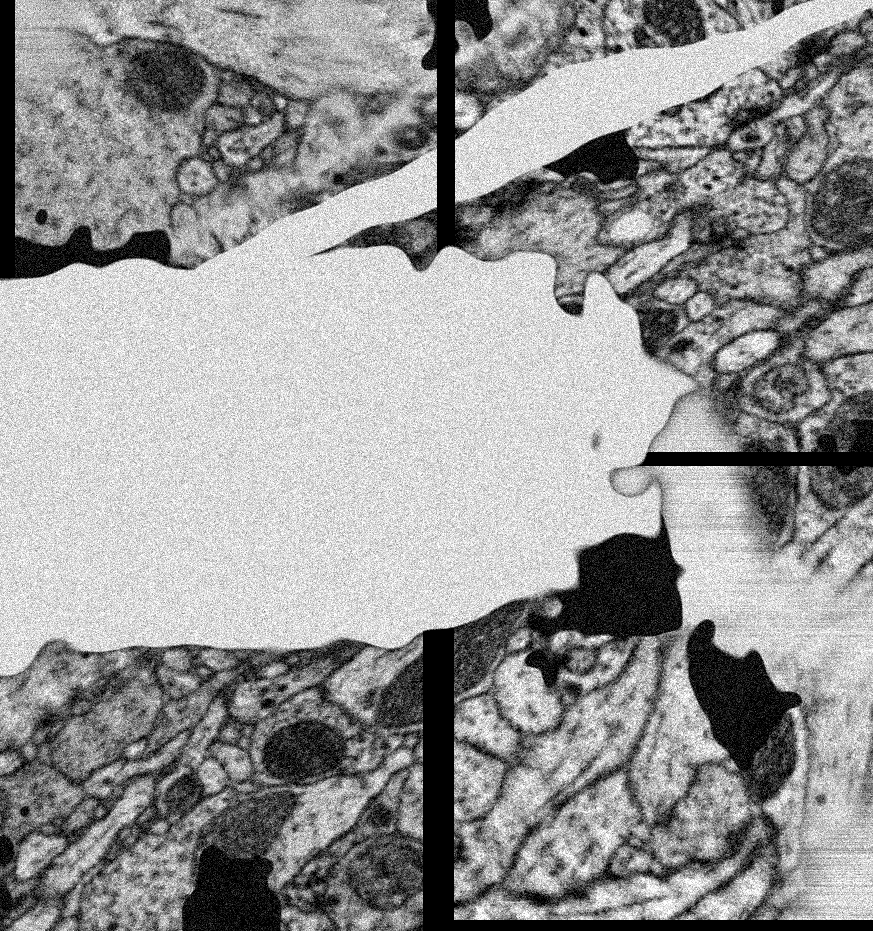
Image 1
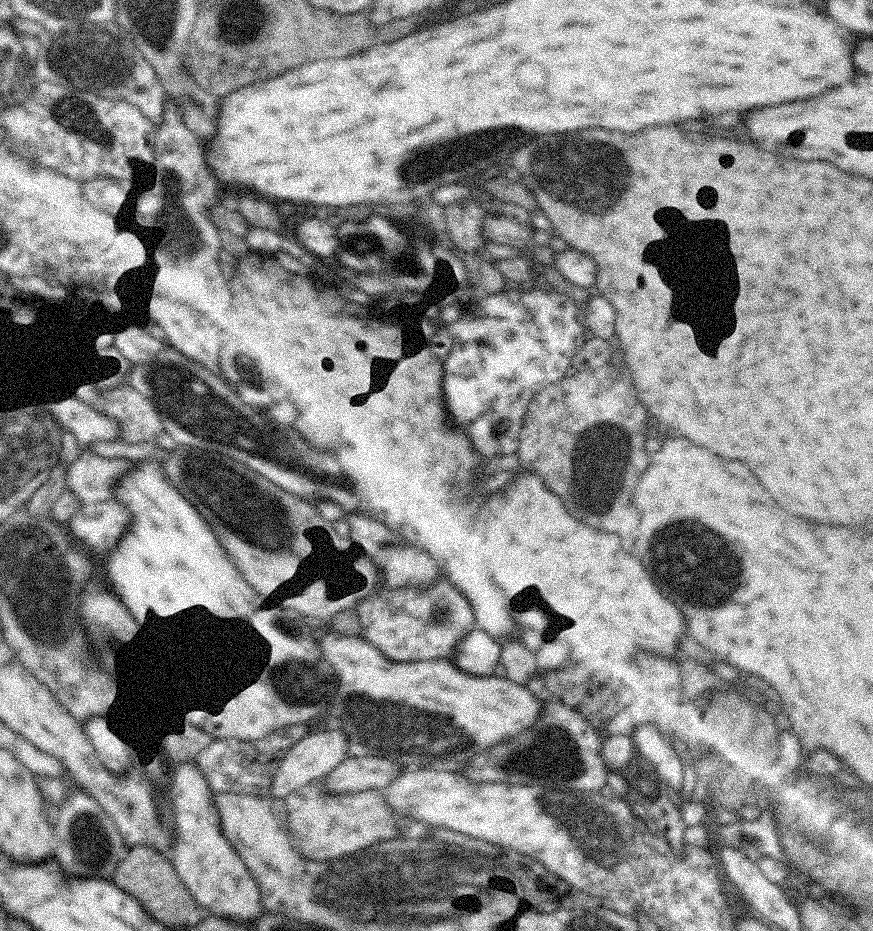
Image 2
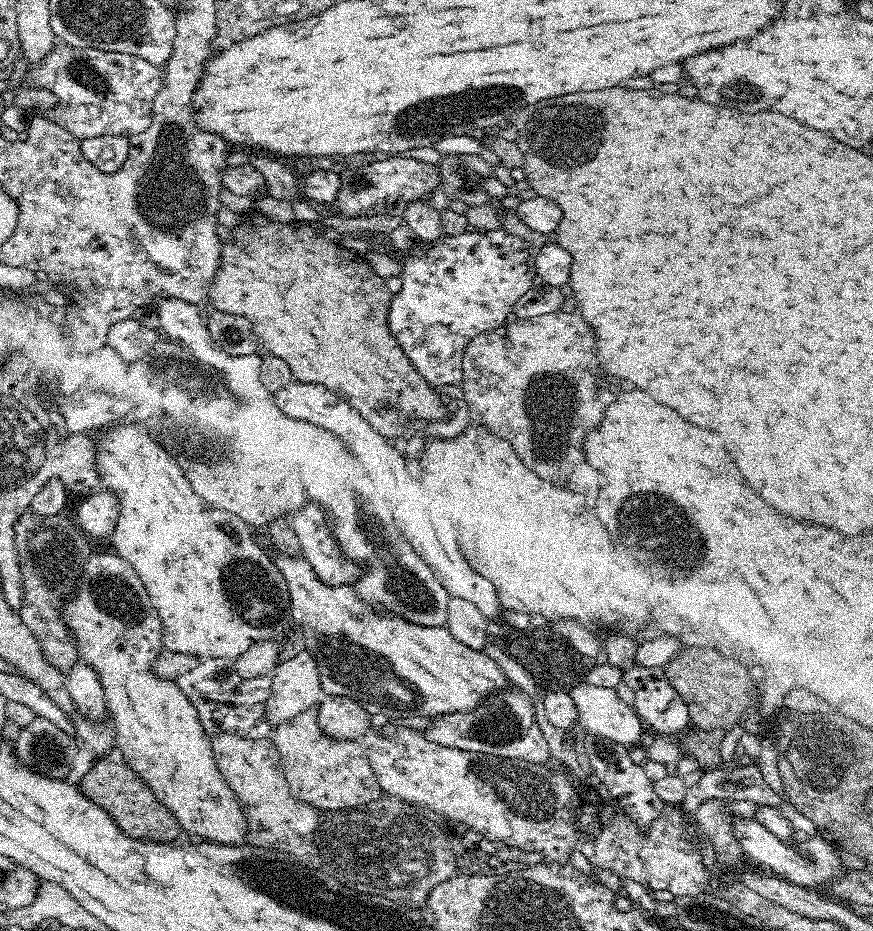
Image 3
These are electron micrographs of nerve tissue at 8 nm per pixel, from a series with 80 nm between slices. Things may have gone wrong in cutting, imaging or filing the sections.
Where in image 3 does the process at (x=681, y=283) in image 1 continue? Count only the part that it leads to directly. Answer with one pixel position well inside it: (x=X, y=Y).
(x=133, y=341)

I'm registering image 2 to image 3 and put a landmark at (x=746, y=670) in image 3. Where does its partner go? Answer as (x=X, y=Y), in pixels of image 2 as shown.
(x=781, y=728)

